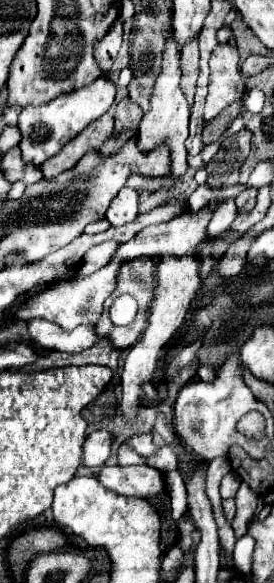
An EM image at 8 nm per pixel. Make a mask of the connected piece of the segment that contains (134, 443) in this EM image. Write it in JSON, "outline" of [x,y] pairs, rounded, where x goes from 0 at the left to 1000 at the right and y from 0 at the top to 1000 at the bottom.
{"outline":[[[522,743],[522,746],[493,746],[471,753],[471,767],[485,774],[500,774],[522,784],[551,784],[573,777],[573,767],[558,763],[558,746],[551,743]]]}

